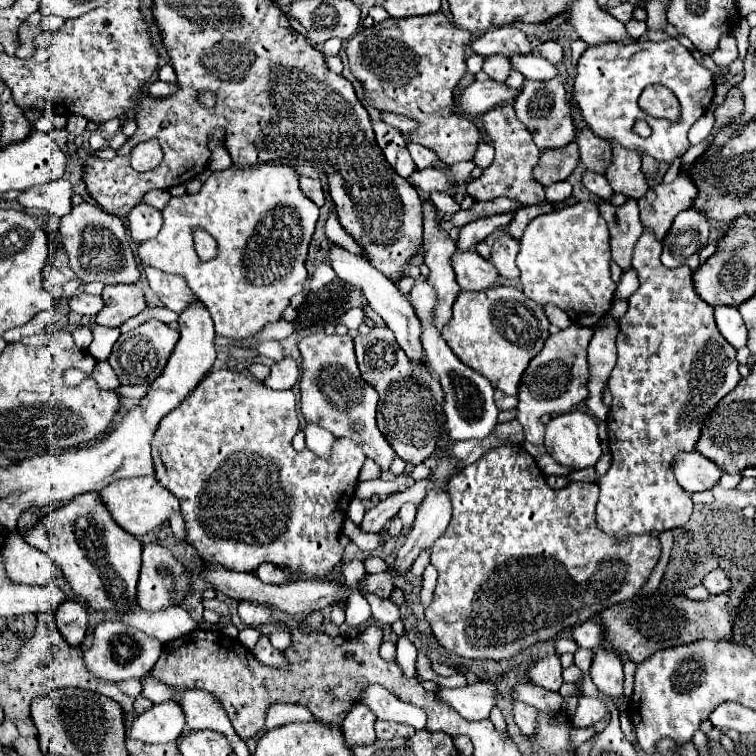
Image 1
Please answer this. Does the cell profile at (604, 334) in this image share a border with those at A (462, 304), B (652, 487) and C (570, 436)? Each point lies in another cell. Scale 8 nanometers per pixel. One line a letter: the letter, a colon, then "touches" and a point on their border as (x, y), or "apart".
A: apart
B: touches (617, 354)
C: touches (591, 415)

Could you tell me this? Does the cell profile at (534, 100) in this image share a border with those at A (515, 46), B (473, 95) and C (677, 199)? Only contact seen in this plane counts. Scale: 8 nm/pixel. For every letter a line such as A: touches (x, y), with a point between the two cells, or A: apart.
A: apart
B: touches (516, 96)
C: apart

